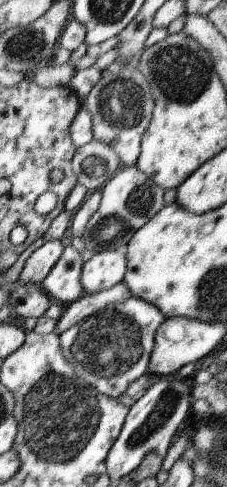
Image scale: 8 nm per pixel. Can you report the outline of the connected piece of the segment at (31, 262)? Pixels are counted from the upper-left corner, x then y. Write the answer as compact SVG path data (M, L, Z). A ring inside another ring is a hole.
M52 240L52 242L44 242L40 248L36 248L24 262L18 282L22 282L22 286L26 284L42 284L42 280L50 274L52 266L58 262L58 258L62 256L64 246L60 244L60 240Z

